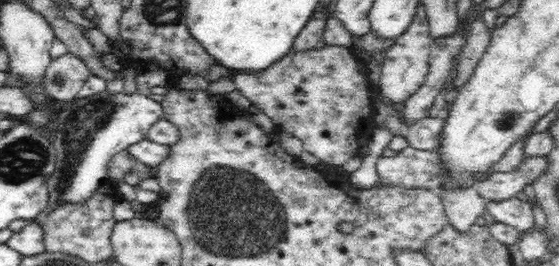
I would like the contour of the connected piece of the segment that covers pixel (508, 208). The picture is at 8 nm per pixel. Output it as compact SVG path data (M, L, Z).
M515 197L499 201L487 200L485 210L495 222L515 227L520 232L527 232L535 227L531 204L525 200Z

